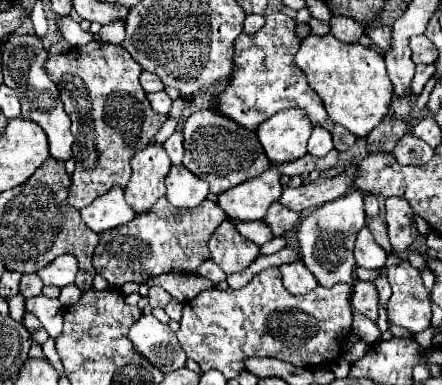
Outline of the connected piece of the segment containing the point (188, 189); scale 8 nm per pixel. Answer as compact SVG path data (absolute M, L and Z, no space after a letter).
M183 164L171 166L171 172L165 178L167 186L167 200L173 206L183 206L183 208L195 208L199 206L207 194L209 186L201 178L195 178Z

